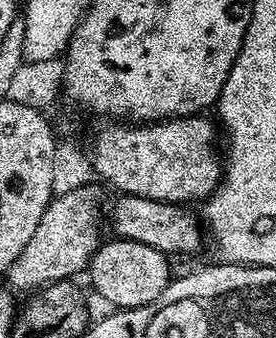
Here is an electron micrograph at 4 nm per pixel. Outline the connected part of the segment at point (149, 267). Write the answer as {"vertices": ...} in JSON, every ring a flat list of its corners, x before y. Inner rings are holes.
{"vertices":[[111,238,108,244,106,241,100,245,90,262,91,284,95,287,96,294,105,303,111,304,107,306,112,309,140,308,153,302,153,298,160,296,171,283,173,271,171,272,170,266,167,265,167,260,168,257,153,246]]}

